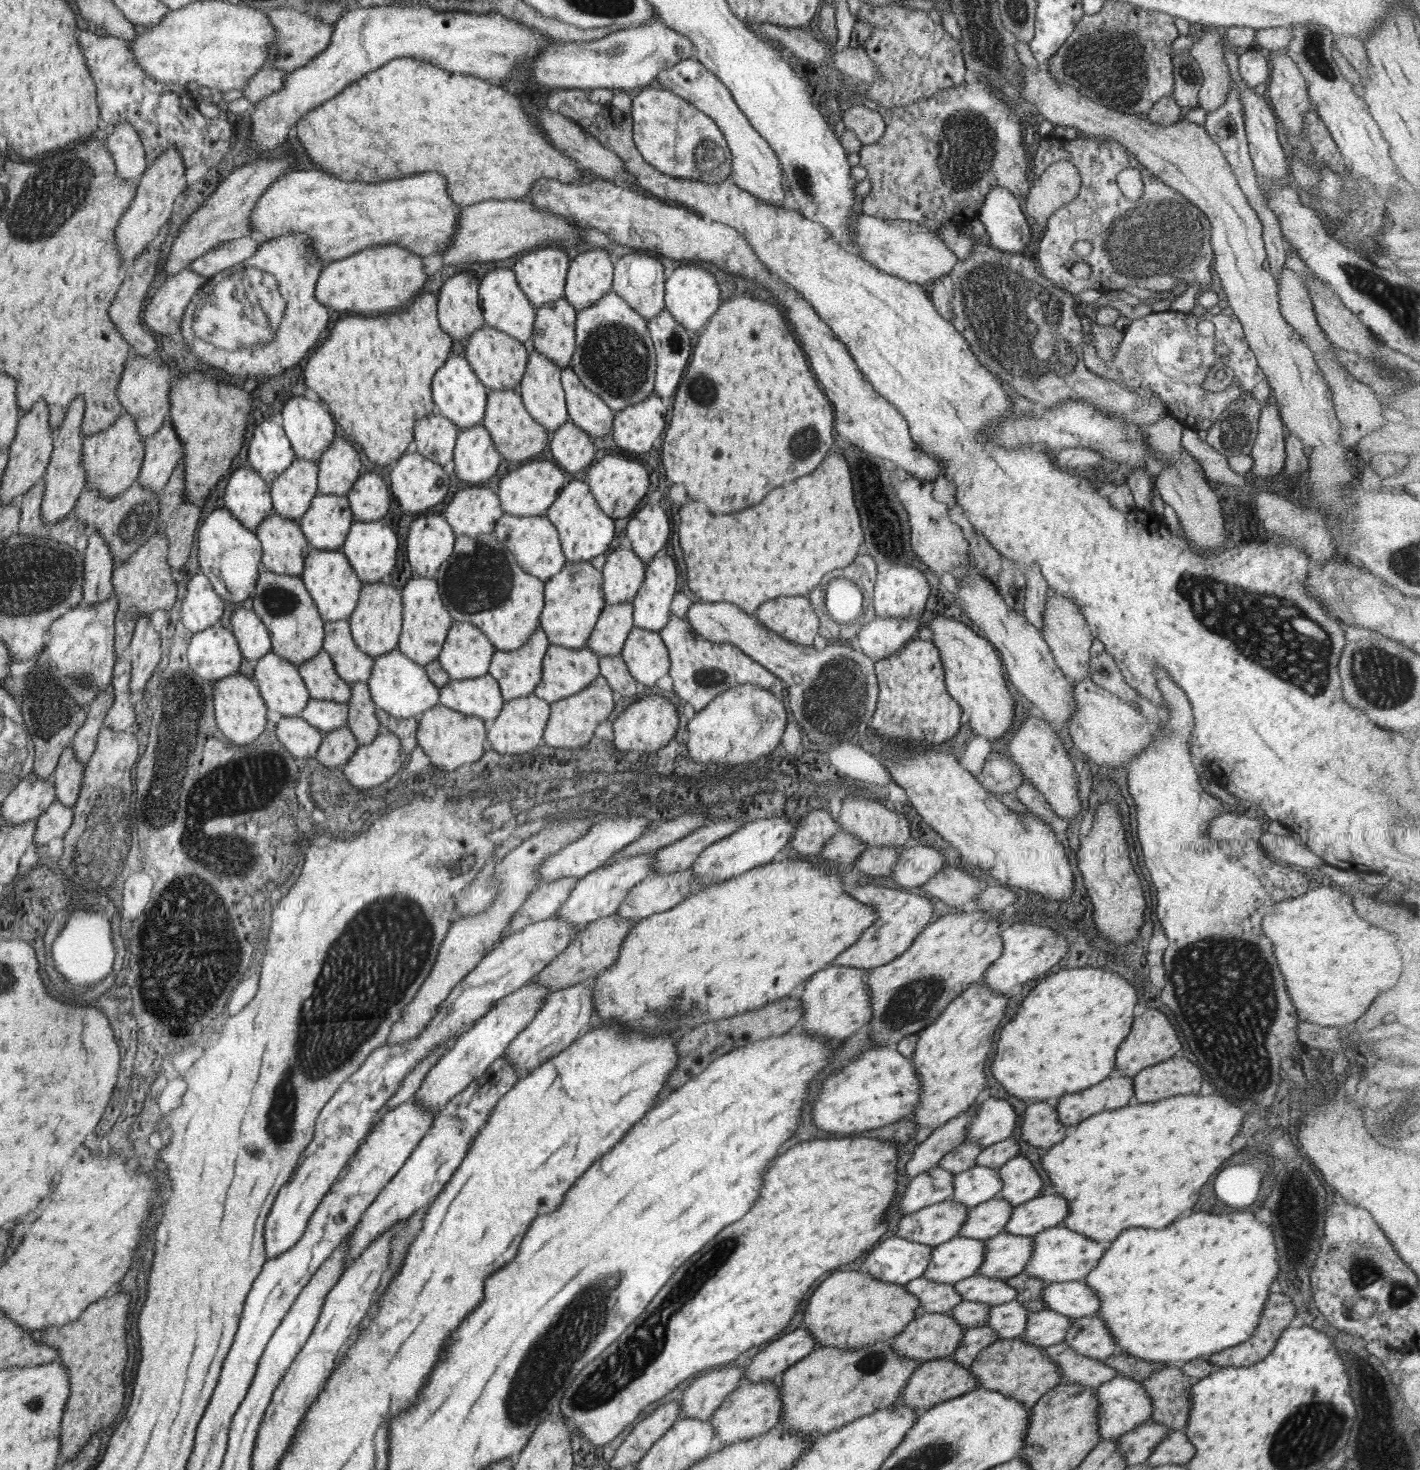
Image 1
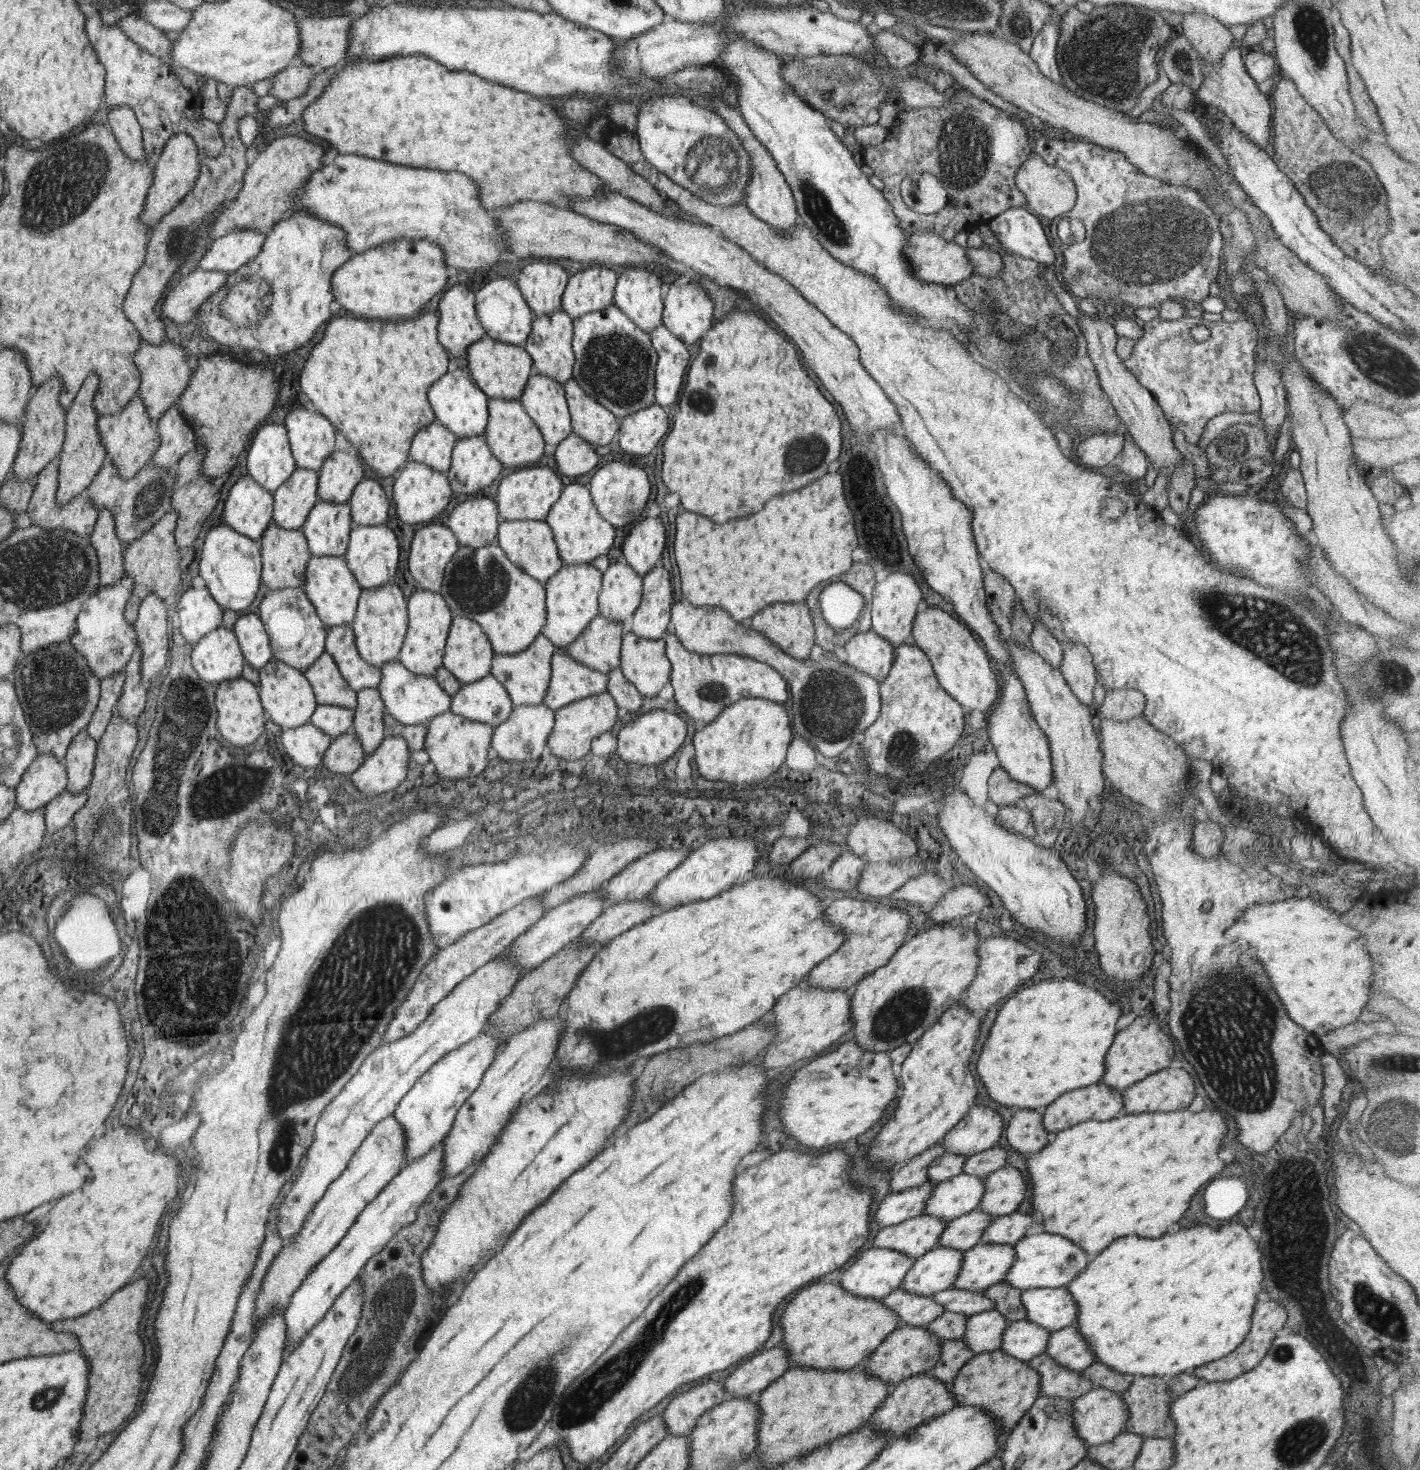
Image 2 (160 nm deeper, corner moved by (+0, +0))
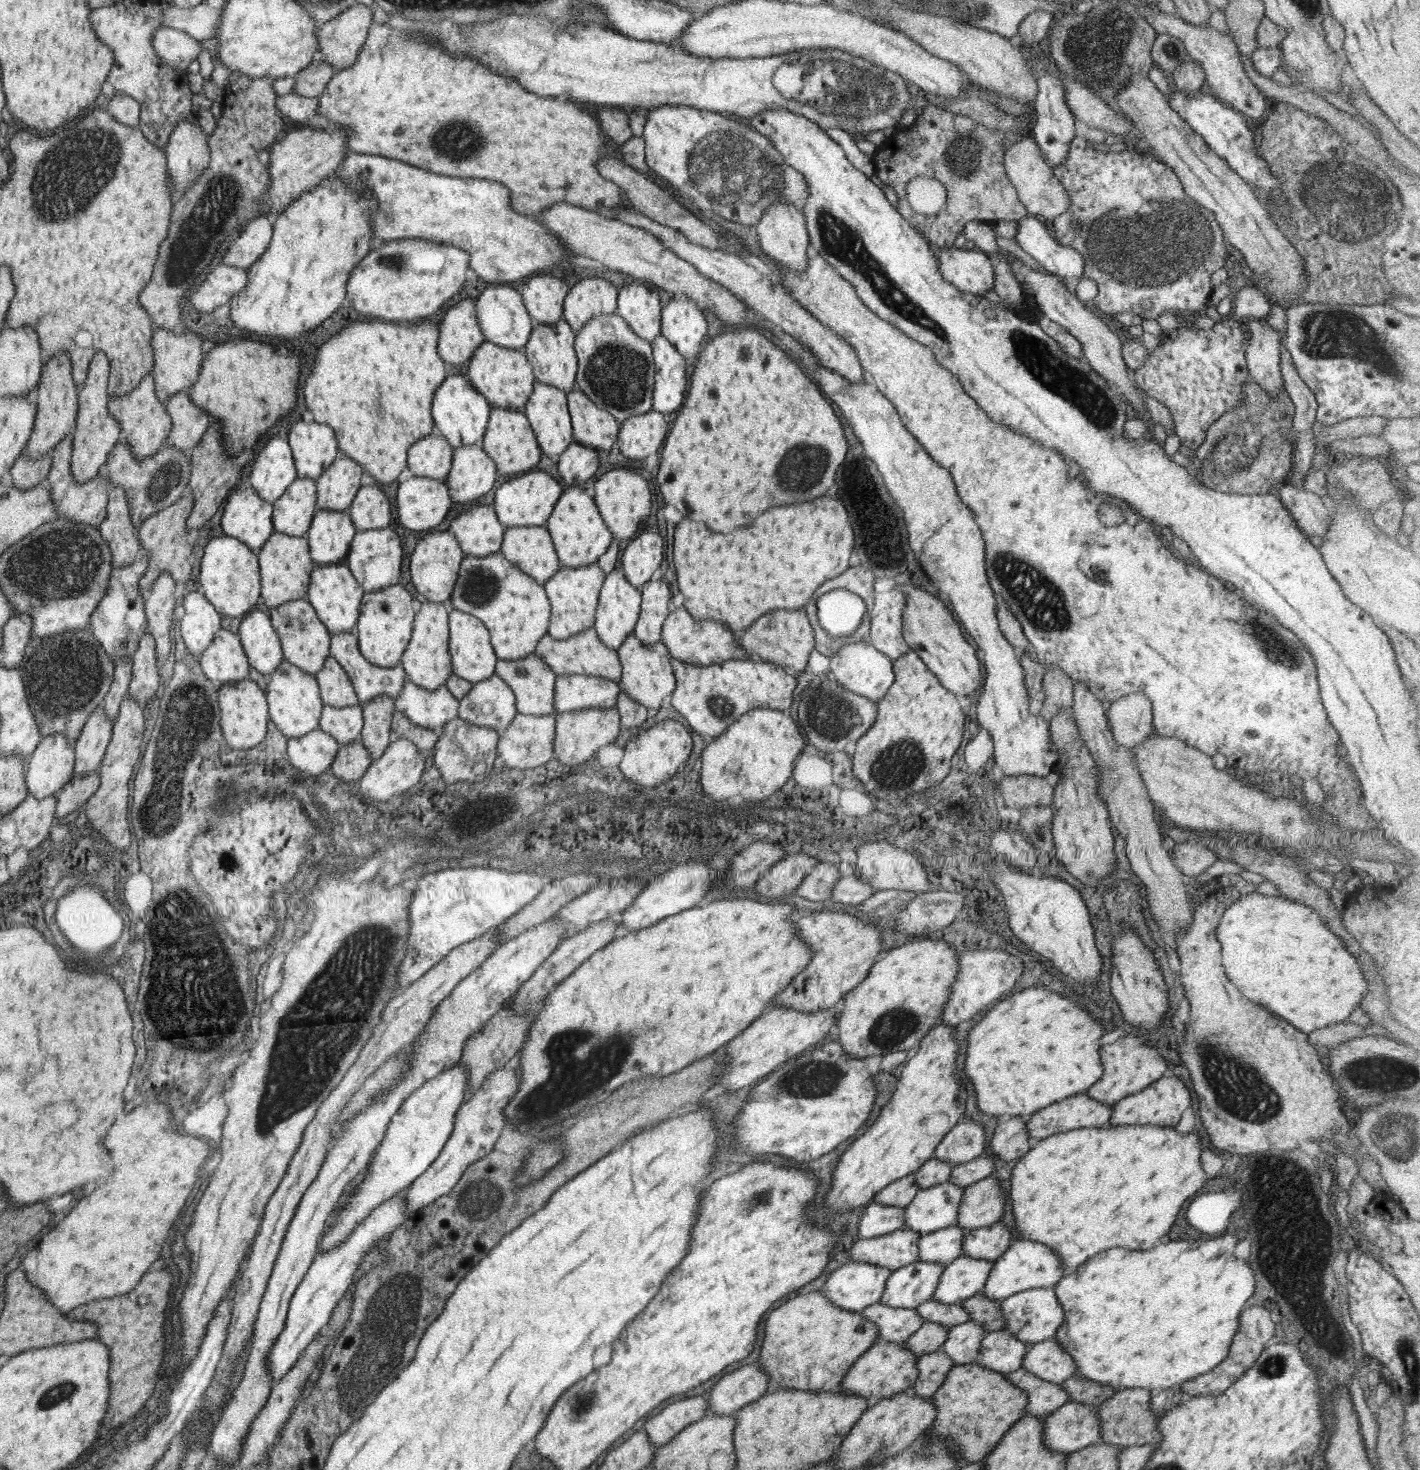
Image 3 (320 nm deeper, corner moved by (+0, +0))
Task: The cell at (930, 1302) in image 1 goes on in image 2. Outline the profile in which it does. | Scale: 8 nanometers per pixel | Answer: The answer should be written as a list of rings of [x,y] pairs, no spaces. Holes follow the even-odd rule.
[[[897,1288],[886,1294],[880,1302],[889,1310],[894,1310],[898,1326],[924,1326],[937,1318],[944,1308],[934,1303],[930,1296],[917,1296]]]

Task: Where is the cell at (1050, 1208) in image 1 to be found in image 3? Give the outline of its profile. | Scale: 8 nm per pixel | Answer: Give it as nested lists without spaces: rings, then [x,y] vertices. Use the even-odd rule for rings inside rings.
[[[1001,1221],[983,1228],[971,1229],[963,1234],[961,1250],[963,1256],[977,1260],[995,1260],[1010,1245],[1011,1233]]]

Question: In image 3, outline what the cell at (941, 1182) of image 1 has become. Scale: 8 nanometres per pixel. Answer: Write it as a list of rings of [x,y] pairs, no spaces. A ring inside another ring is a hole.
[[[875,1202],[863,1208],[857,1224],[859,1239],[882,1236],[903,1227],[904,1206],[883,1206]]]

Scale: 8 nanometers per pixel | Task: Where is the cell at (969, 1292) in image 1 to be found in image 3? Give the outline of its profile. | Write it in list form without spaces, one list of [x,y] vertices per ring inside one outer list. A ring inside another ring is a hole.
[[[930,1299],[915,1307],[914,1311],[922,1318],[923,1322],[936,1322],[943,1326],[949,1326],[949,1328],[969,1320],[963,1305],[959,1305],[959,1303],[943,1304]]]

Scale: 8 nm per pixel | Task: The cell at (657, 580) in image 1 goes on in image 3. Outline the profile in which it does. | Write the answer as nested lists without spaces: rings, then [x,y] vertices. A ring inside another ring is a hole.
[[[666,580],[647,581],[637,588],[640,611],[631,634],[644,645],[660,640],[660,628],[671,609]]]

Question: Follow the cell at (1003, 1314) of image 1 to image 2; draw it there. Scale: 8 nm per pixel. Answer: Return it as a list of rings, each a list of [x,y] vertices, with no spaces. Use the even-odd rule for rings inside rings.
[[[993,1308],[972,1314],[965,1321],[965,1330],[961,1336],[966,1347],[974,1354],[989,1352],[1000,1348],[1005,1327],[1009,1324]]]

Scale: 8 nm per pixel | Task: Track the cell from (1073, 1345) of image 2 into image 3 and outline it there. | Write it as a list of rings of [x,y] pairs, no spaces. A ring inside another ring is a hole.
[[[1054,1337],[1030,1345],[1019,1367],[1053,1384],[1060,1384],[1074,1374],[1072,1358]]]

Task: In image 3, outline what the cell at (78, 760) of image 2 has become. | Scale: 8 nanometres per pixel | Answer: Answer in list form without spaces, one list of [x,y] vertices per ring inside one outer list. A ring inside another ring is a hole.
[[[98,707],[81,729],[80,736],[73,743],[75,750],[74,772],[85,776],[100,766],[108,745],[113,720],[106,719],[104,710]]]

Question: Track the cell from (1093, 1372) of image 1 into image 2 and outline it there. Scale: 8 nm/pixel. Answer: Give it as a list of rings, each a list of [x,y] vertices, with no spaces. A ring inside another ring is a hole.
[[[1045,1352],[1026,1361],[1040,1378],[1040,1395],[1063,1399],[1075,1399],[1091,1391],[1090,1380],[1082,1378],[1081,1371],[1068,1370],[1047,1356]]]

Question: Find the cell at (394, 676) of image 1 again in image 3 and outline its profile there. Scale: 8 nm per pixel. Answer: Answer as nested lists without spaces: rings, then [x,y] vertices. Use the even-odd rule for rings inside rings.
[[[404,678],[403,688],[393,700],[395,711],[401,711],[406,719],[426,729],[439,729],[459,712],[459,700],[453,698],[444,684],[439,689],[423,690]]]

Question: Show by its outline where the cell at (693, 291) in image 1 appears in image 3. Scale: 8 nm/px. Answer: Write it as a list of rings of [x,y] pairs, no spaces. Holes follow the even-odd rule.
[[[672,294],[671,300],[660,310],[660,335],[690,361],[708,339],[706,332],[699,304],[688,297]]]

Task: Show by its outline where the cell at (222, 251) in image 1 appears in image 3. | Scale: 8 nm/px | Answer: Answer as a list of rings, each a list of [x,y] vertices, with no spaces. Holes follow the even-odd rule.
[[[257,216],[245,224],[245,229],[227,247],[221,265],[247,269],[268,247],[271,224],[266,216]]]

